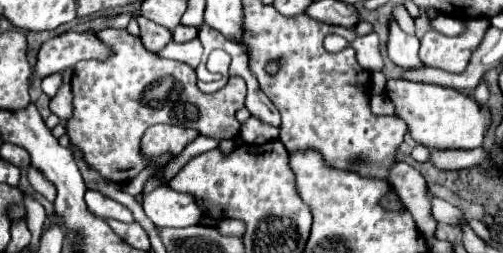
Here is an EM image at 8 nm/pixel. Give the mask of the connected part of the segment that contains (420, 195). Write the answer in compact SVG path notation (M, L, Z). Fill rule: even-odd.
M394 163L388 173L390 185L398 191L398 197L410 211L417 229L425 237L435 235L437 221L432 216L430 197L426 195L426 181L424 177L412 169L408 163Z

